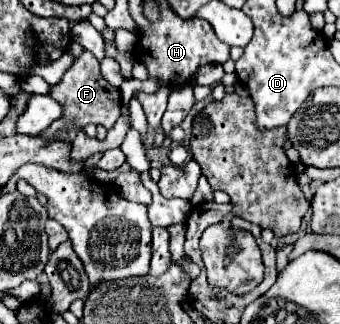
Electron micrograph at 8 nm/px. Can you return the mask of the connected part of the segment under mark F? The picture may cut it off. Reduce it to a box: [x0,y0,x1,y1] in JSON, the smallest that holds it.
[44,51,120,142]

